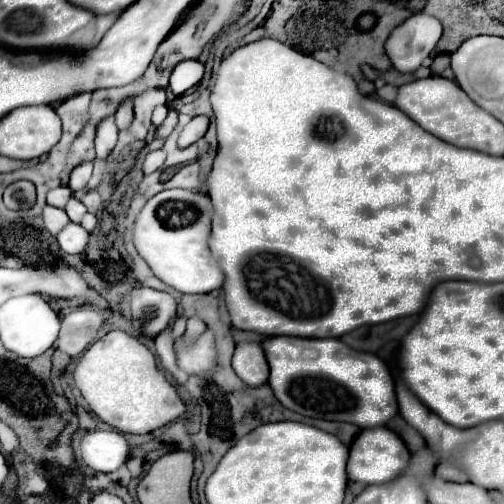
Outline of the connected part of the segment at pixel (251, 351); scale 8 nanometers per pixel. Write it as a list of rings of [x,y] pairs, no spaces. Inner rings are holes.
[[[248,341],[236,345],[236,353],[232,357],[232,369],[236,375],[252,387],[260,387],[268,381],[268,363],[260,343]]]

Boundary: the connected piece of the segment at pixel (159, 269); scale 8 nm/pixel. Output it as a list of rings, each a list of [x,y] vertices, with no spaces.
[[[186,189],[160,191],[142,207],[134,221],[134,247],[152,273],[180,293],[210,293],[222,287],[224,275],[208,249],[212,203],[204,193]]]

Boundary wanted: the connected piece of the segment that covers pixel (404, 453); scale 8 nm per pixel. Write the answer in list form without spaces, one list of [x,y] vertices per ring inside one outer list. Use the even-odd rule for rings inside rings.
[[[388,427],[380,429],[362,429],[354,443],[350,445],[350,457],[348,457],[348,479],[364,483],[364,485],[384,485],[394,479],[398,479],[410,463],[410,451],[404,445],[404,441],[390,431]]]

